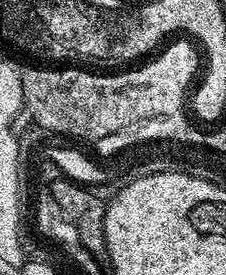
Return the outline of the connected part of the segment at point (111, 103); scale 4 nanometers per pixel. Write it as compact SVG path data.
M170 41L164 49L142 61L136 68L122 69L125 70L122 74L52 70L54 67L49 64L33 65L37 66L21 70L23 106L30 110L38 127L41 125L53 134L78 138L79 141L86 142L81 143L86 147L94 146L99 153L114 156L120 155L128 142L135 142L140 138L168 135L197 139L197 142L201 140L201 134L186 125L181 112L181 103L187 100L199 74L199 50L192 41Z

